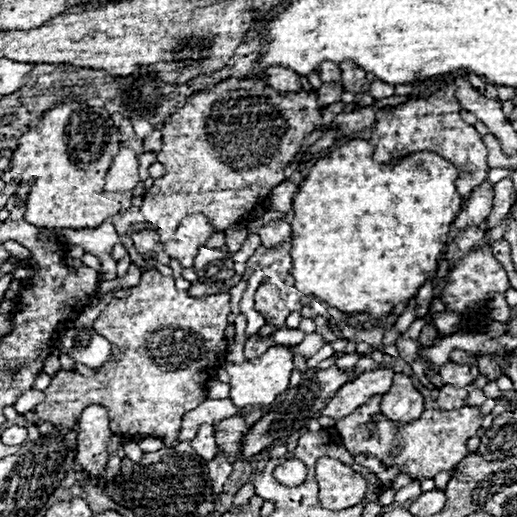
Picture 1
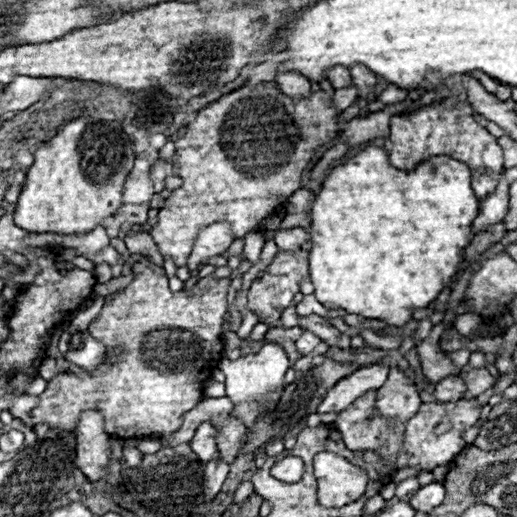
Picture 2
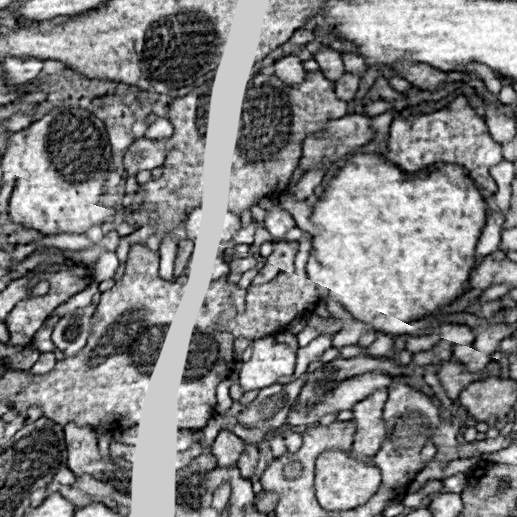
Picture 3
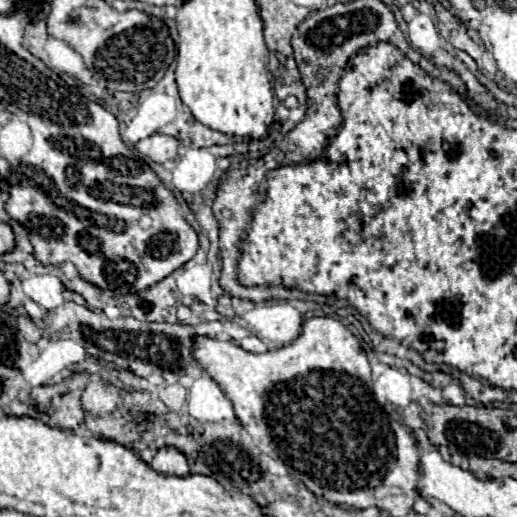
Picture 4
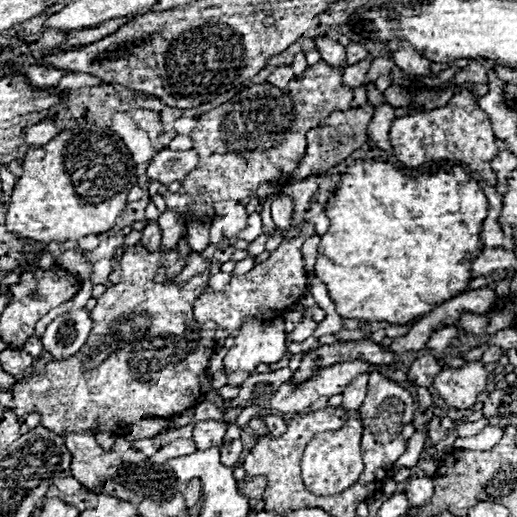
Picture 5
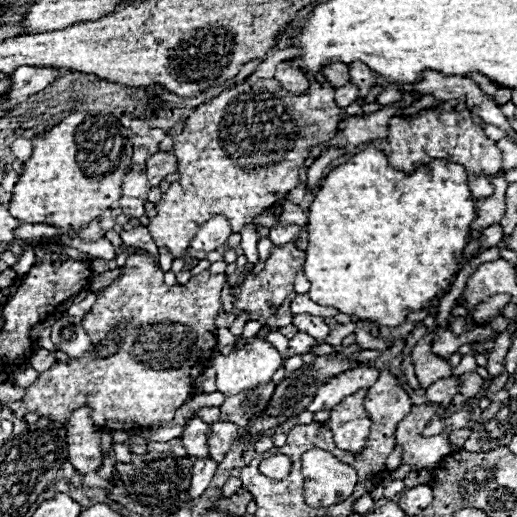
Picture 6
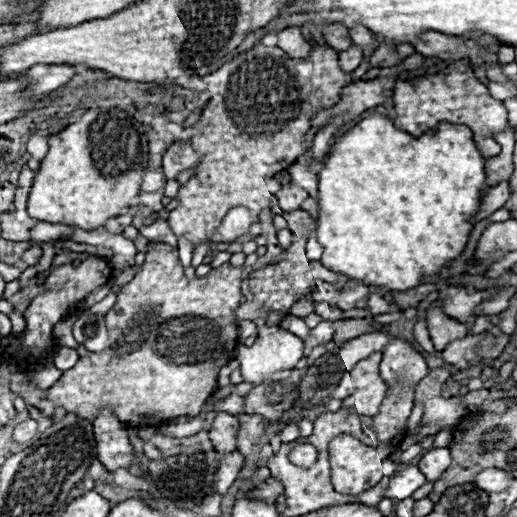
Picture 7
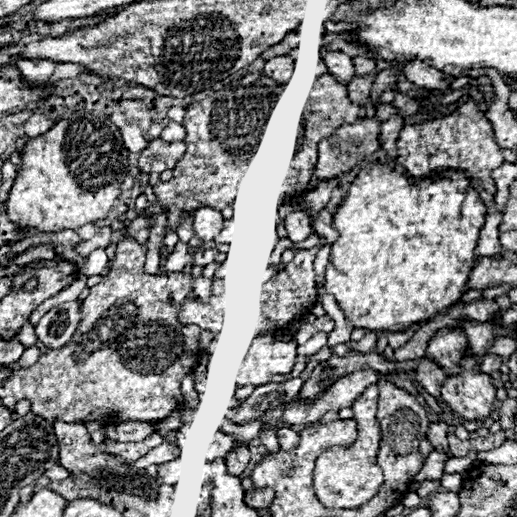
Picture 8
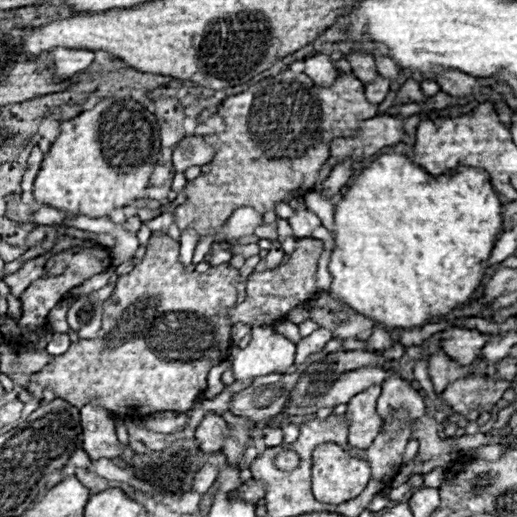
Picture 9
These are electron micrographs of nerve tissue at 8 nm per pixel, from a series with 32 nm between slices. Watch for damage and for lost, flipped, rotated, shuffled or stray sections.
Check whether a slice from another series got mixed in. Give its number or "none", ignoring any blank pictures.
4

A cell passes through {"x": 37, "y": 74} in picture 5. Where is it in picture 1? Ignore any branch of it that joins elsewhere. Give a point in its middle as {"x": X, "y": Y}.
{"x": 8, "y": 77}

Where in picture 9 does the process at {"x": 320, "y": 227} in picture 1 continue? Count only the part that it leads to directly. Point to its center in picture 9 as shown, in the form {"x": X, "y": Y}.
{"x": 410, "y": 246}

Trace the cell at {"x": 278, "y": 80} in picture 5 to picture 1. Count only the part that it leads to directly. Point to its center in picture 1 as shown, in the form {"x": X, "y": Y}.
{"x": 284, "y": 82}

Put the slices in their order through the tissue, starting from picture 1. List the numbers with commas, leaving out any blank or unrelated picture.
1, 2, 6, 7, 9, 3, 8, 5

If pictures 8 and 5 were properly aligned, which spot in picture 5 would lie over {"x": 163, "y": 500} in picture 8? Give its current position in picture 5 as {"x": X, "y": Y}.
{"x": 177, "y": 494}

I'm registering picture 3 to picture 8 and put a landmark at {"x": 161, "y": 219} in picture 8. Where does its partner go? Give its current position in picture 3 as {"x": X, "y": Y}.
{"x": 154, "y": 216}

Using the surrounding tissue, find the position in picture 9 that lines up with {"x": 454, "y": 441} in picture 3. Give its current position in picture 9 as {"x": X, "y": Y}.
{"x": 435, "y": 436}

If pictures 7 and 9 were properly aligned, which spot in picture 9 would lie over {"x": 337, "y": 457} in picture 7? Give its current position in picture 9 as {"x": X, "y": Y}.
{"x": 320, "y": 465}

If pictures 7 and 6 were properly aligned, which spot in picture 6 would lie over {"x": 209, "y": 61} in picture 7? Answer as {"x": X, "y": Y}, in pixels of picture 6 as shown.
{"x": 206, "y": 90}

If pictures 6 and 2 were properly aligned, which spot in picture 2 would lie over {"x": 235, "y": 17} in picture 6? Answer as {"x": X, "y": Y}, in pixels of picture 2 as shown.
{"x": 233, "y": 21}

